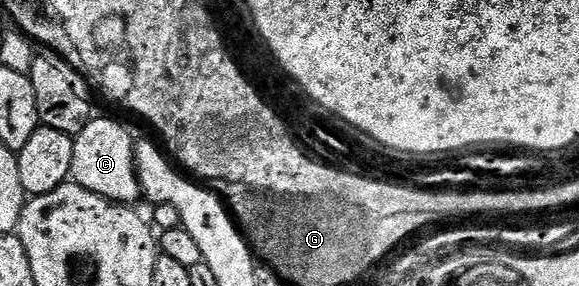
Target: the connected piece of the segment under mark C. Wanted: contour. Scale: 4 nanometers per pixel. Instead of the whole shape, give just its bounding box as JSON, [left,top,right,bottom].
[71,117,140,204]

